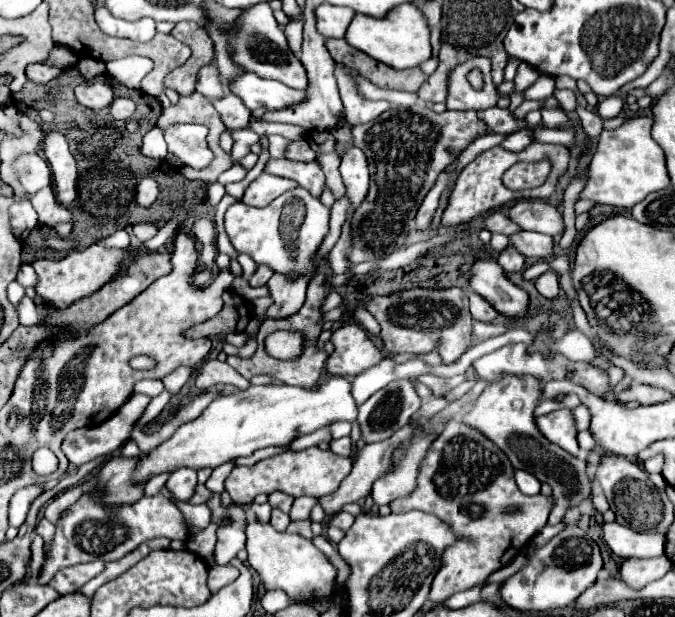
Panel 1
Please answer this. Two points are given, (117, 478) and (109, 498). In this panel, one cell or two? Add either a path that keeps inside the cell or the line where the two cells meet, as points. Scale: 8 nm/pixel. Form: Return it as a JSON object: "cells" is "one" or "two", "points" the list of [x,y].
{"cells":"one","points":[[111,488]]}

